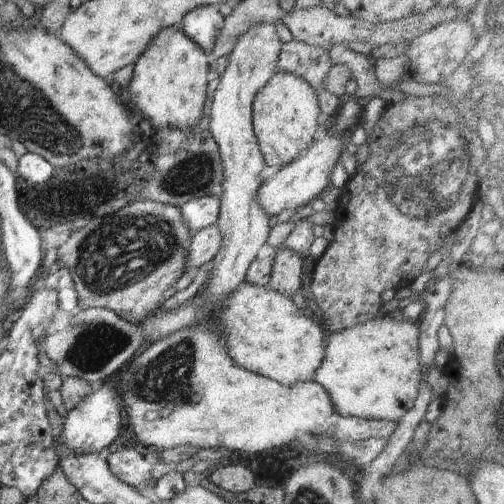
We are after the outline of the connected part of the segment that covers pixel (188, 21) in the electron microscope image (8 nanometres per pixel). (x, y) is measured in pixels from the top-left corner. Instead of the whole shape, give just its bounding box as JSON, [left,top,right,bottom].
[181,4,224,54]

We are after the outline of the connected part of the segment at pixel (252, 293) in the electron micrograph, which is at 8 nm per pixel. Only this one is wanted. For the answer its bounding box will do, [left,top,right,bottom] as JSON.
[220,281,328,386]

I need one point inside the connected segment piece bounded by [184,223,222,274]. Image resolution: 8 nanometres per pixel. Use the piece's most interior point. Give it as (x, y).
(205, 244)

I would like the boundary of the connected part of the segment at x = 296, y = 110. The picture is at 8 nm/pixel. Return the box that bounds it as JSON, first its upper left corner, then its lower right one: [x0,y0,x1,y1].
[252,71,322,166]

